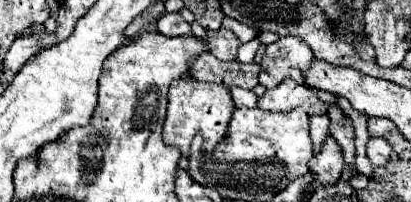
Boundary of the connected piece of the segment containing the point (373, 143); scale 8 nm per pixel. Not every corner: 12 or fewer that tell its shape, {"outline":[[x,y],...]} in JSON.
{"outline":[[371,137],[367,157],[373,167],[389,163],[391,145]]}

